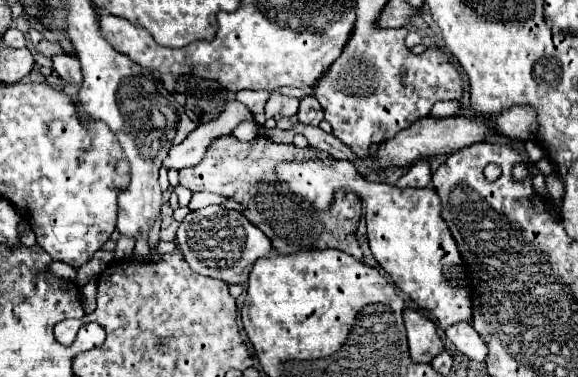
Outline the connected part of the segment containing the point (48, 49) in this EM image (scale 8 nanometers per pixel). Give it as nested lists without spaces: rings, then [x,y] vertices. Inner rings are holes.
[[[30,29],[30,39],[32,39],[32,43],[34,43],[34,49],[36,49],[38,53],[46,55],[46,57],[52,57],[52,55],[58,55],[58,53],[62,53],[62,49],[60,49],[58,45],[52,45],[52,43],[44,41],[38,29]]]

